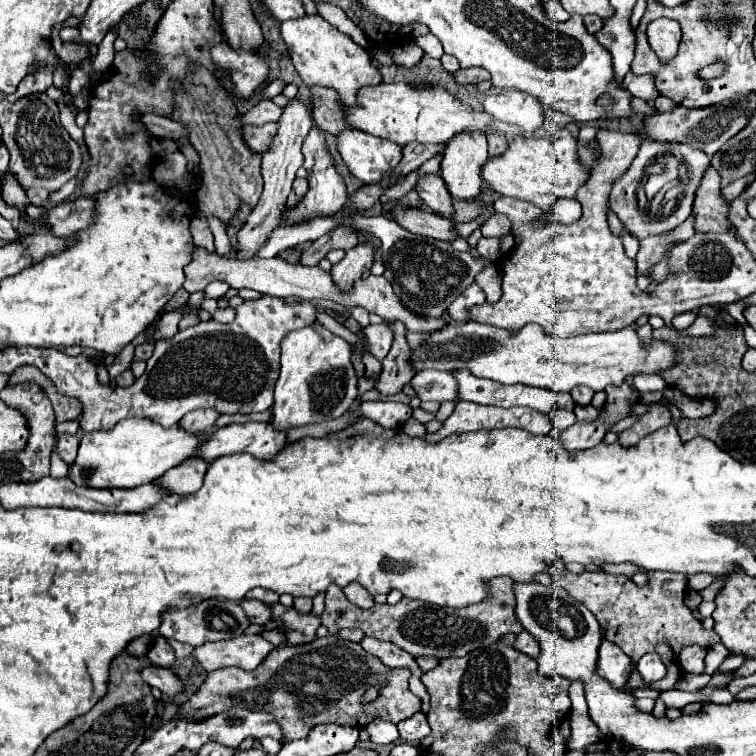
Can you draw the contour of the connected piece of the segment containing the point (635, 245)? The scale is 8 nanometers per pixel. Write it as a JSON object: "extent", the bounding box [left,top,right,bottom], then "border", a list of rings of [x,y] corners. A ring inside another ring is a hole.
{"extent":[623,233,639,261],"border":[[[623,233],[623,247],[625,247],[625,253],[629,255],[629,259],[633,259],[633,261],[635,261],[637,251],[639,251],[639,241],[637,241],[633,235]]]}

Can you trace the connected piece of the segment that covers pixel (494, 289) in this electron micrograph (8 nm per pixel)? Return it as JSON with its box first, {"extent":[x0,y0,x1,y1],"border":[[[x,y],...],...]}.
{"extent":[475,265,501,303],"border":[[[487,265],[475,277],[475,283],[485,291],[487,303],[495,303],[501,299],[501,273],[497,265]]]}

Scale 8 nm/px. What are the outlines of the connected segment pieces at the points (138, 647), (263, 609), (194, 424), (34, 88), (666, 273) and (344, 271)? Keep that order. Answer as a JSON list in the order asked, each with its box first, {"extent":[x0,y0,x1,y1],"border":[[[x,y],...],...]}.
[{"extent":[125,635,153,657],"border":[[[143,635],[143,637],[137,637],[135,641],[131,641],[125,651],[135,655],[135,657],[141,657],[141,655],[145,655],[149,651],[151,643],[153,643],[153,635]]]},{"extent":[239,599,271,625],"border":[[[243,599],[239,605],[243,607],[243,611],[247,613],[251,623],[265,625],[265,623],[271,621],[271,609],[269,609],[267,603],[261,603],[257,599]]]},{"extent":[181,409,219,433],"border":[[[195,409],[195,411],[189,411],[187,415],[183,415],[181,423],[191,427],[197,433],[209,433],[213,429],[217,417],[219,417],[219,411],[215,411],[215,409]]]},{"extent":[5,71,53,103],"border":[[[39,71],[39,73],[35,73],[35,75],[29,75],[27,79],[23,79],[23,81],[19,83],[17,91],[15,91],[13,95],[7,95],[5,99],[13,103],[13,101],[17,101],[17,99],[21,99],[21,97],[27,97],[27,95],[31,95],[31,93],[43,93],[43,91],[47,91],[47,89],[51,87],[51,83],[53,83],[51,71]]]},{"extent":[651,255,671,283],"border":[[[665,255],[663,261],[661,261],[659,265],[653,267],[653,275],[651,275],[651,279],[653,279],[653,283],[661,283],[661,281],[665,281],[667,277],[671,277],[671,269],[667,267],[667,255]]]},{"extent":[331,243,373,289],"border":[[[357,243],[355,247],[345,251],[345,257],[333,265],[331,277],[339,289],[349,289],[355,279],[359,279],[365,271],[373,265],[373,245],[371,243]]]}]

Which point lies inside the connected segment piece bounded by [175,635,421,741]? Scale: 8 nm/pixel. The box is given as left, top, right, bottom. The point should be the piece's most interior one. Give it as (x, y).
(320, 682)

